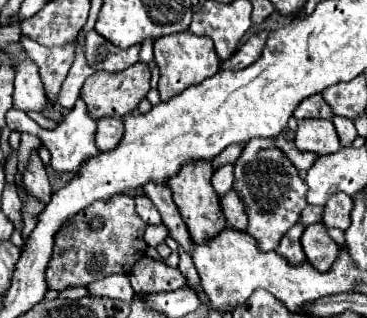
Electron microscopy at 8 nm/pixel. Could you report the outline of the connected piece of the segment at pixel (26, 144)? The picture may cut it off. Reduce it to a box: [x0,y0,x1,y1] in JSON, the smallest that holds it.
[18,133,41,175]

